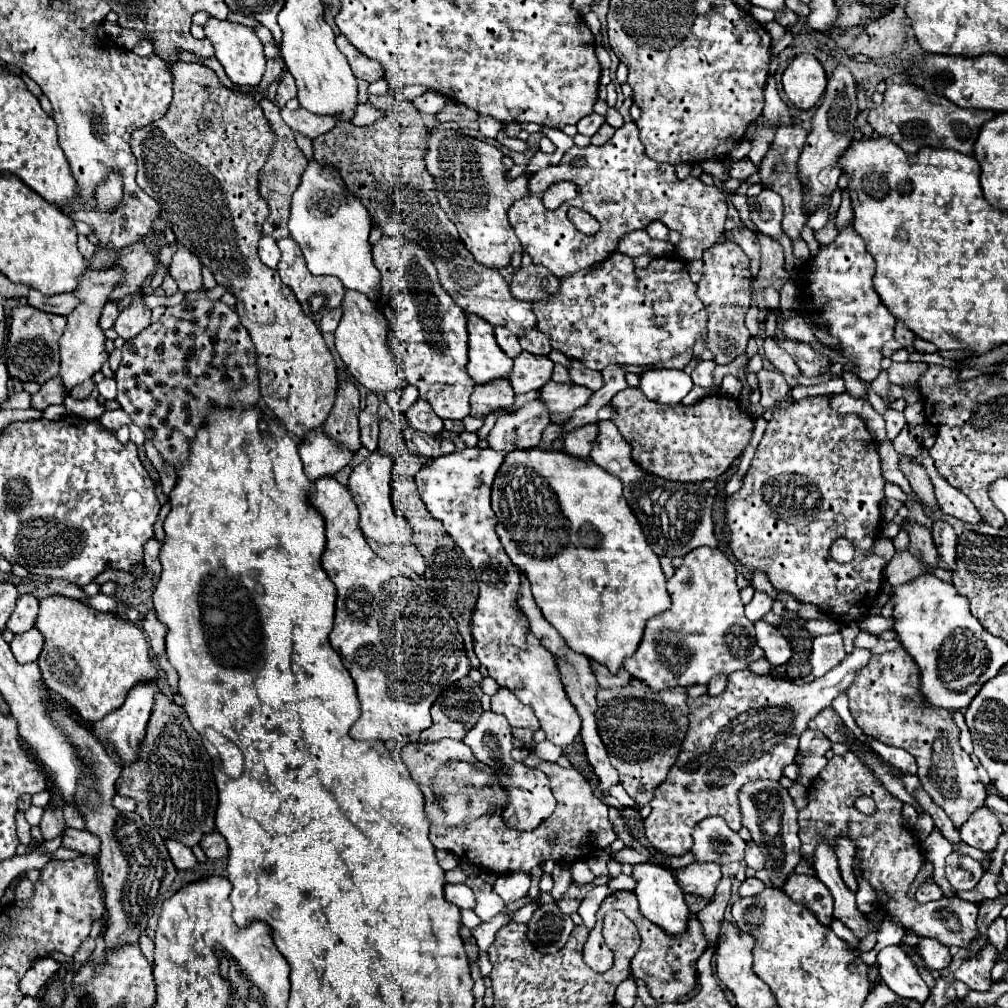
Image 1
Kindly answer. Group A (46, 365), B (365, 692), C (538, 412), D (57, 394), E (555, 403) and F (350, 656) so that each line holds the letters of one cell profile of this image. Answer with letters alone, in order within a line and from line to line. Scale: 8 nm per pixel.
A
B F
C
D
E

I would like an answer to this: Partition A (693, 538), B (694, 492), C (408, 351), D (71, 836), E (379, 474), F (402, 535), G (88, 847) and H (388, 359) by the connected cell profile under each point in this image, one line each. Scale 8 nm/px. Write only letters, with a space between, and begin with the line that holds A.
A B
C
D G
E F
H

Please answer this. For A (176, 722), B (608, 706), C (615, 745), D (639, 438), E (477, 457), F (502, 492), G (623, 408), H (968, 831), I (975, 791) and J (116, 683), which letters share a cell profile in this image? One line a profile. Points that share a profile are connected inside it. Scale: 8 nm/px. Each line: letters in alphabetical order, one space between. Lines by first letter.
A
B C
D G
E
F
H
I
J

